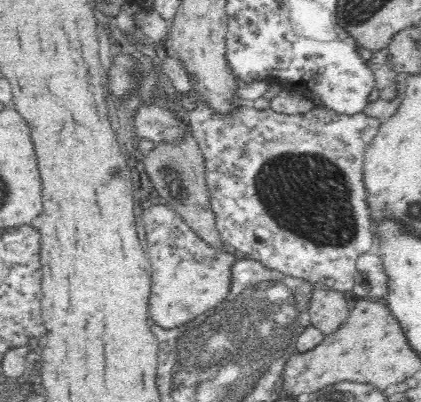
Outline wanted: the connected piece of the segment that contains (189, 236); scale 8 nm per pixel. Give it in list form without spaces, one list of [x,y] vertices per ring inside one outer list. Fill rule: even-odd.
[[[155,206],[143,212],[143,227],[148,242],[149,262],[152,262],[150,321],[166,329],[190,325],[196,318],[202,318],[215,309],[227,298],[232,284],[232,264],[241,257],[238,252],[228,245],[214,247],[207,244],[188,225],[180,214],[170,207]]]

